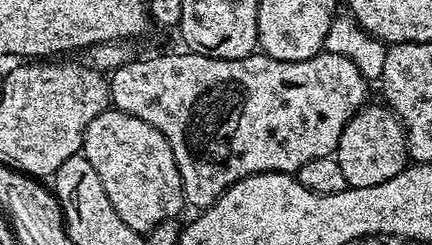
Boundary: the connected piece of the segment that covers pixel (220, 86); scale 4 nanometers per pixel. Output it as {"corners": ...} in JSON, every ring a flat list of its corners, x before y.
{"corners":[[325,50,305,61,278,61,265,54,237,60,183,55,156,56,153,60,137,58,117,68,110,76,110,104,117,112,142,118,142,122,157,128,170,142,182,178,184,199,196,210,216,203,225,190,242,178,259,172,294,174,310,158,333,155,342,130,369,99,369,81,354,62]]}

